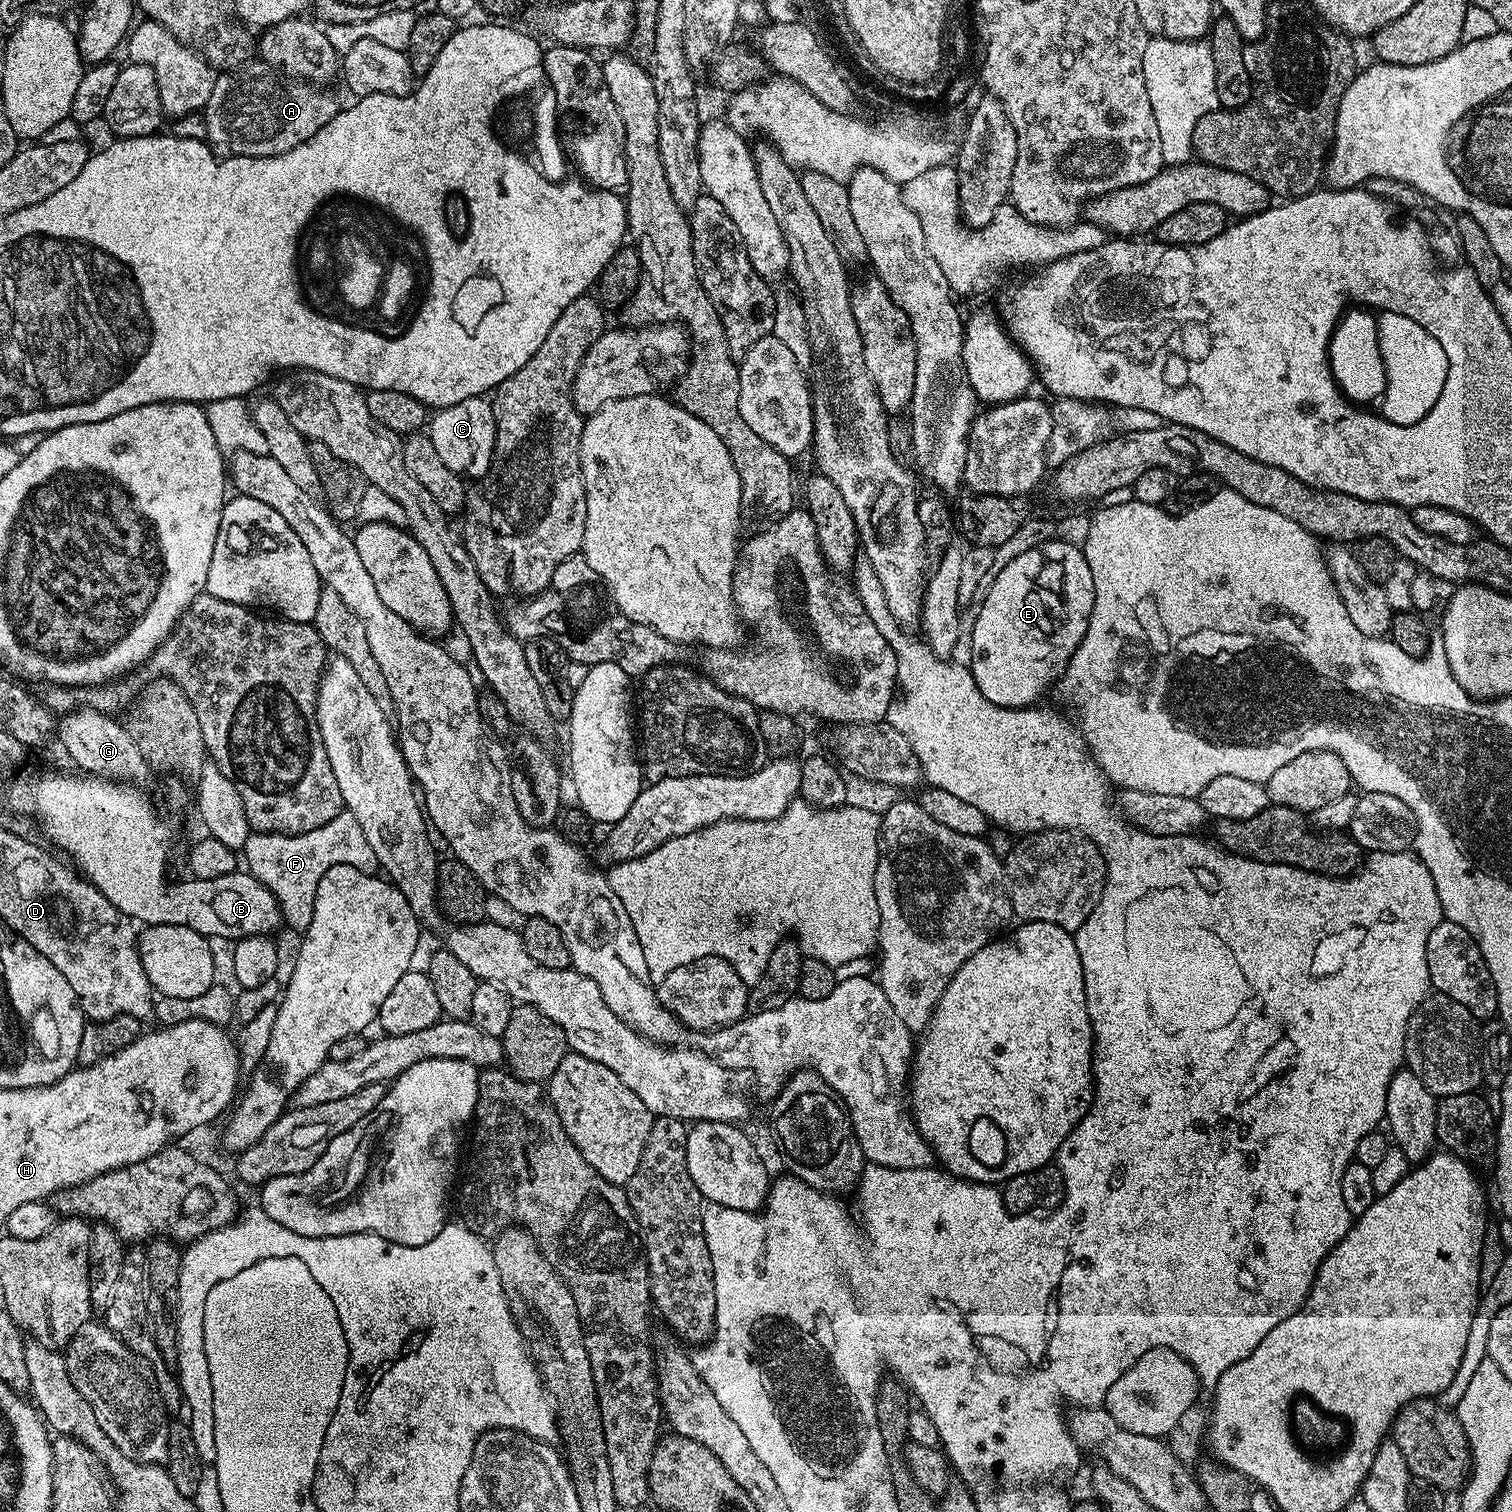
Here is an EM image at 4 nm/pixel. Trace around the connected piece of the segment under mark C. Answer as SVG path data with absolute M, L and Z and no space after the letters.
M468 396L466 402L444 406L431 417L426 434L430 442L434 442L434 450L438 450L442 462L446 462L450 470L454 470L462 478L484 476L492 467L496 441L496 423L491 399L484 396Z

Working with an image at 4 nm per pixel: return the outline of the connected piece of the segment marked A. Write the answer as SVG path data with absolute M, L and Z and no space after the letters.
M249 62L217 75L214 94L210 94L202 115L207 143L217 156L277 156L314 138L314 134L318 134L318 130L322 130L322 126L326 126L341 107L341 101L336 101L323 87L309 84L307 80L293 80L281 69L271 68L269 64Z

